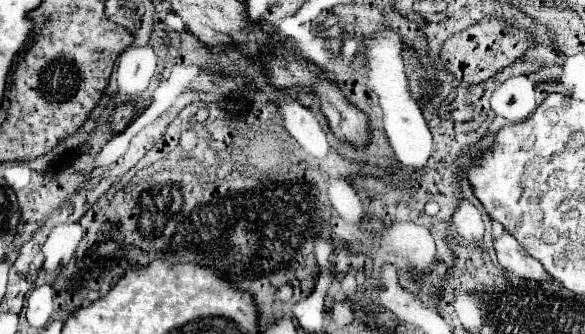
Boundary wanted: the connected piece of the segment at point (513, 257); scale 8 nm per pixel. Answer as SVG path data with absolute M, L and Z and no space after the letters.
M504 231L500 237L494 237L494 249L500 265L506 271L516 273L522 279L536 279L536 281L550 279L550 275L542 269L542 265L534 257L530 257L508 231Z

